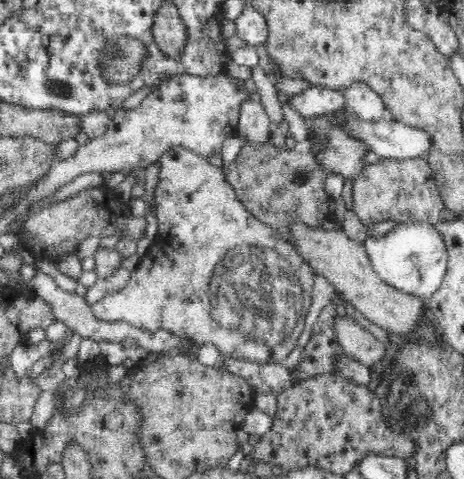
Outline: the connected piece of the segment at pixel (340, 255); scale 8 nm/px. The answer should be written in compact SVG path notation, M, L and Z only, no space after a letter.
M288 220L284 228L288 231L288 238L292 239L292 246L309 270L322 275L335 289L338 288L367 320L394 335L405 336L413 332L416 320L420 320L424 310L427 310L427 301L385 283L374 270L364 245L352 241L344 231L335 228L326 232L321 226L308 226L299 220Z

